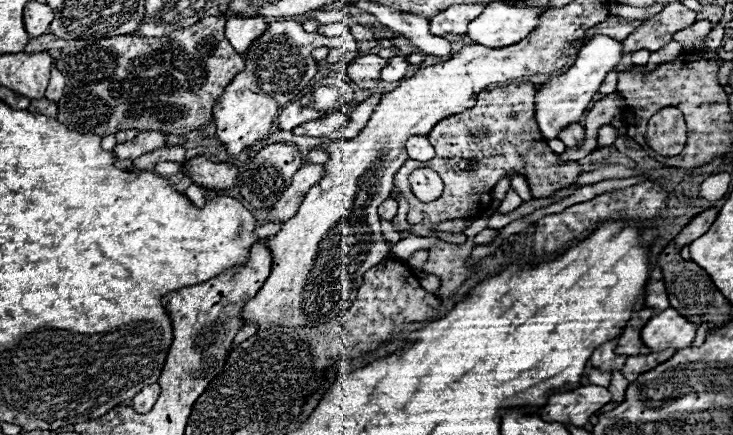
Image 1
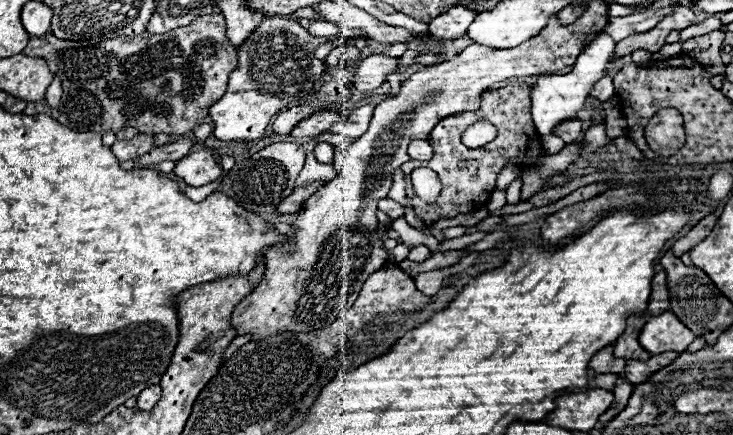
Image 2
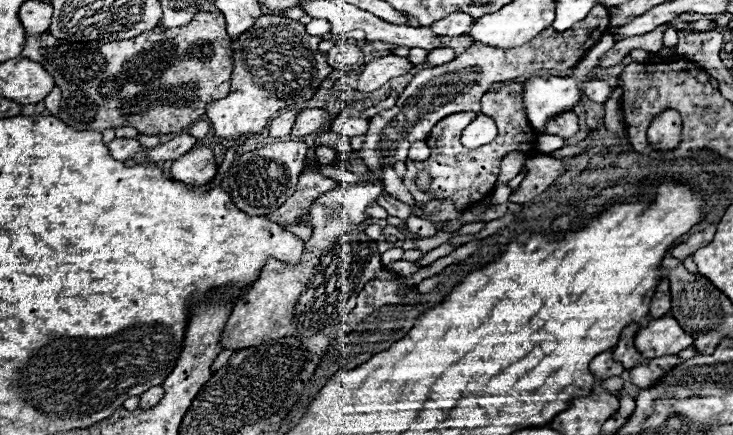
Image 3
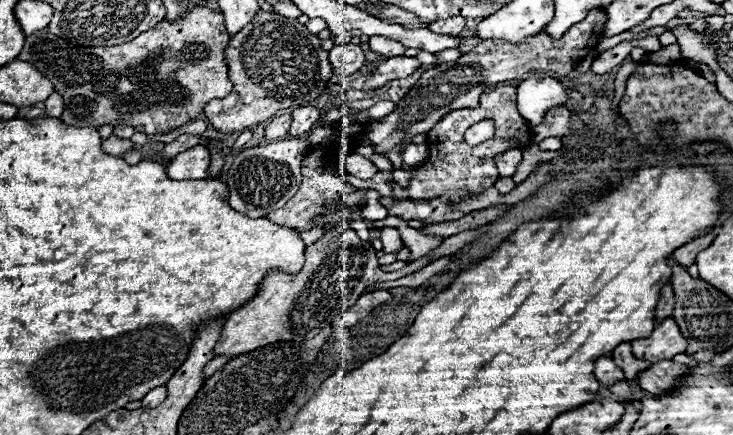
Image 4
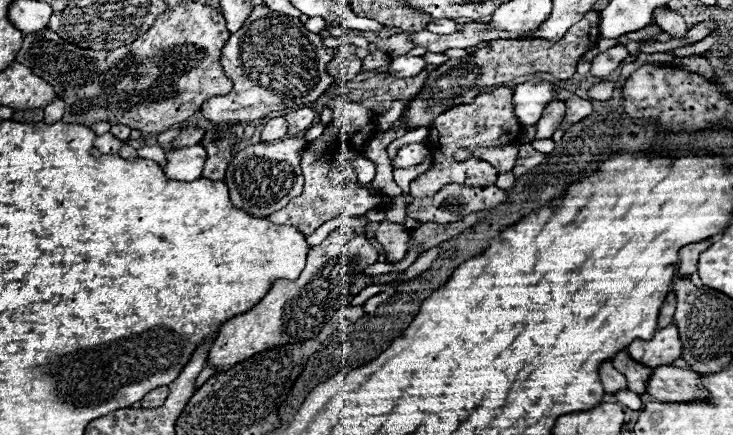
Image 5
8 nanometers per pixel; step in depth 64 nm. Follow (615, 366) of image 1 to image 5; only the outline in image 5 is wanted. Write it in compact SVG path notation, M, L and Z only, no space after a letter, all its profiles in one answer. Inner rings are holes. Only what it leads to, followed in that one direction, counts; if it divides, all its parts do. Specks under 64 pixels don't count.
M610 360L604 362L604 364L600 366L600 378L602 378L602 382L604 382L604 390L606 390L608 394L616 394L616 392L628 388L626 378L624 378L618 370L614 370L614 366L612 366Z

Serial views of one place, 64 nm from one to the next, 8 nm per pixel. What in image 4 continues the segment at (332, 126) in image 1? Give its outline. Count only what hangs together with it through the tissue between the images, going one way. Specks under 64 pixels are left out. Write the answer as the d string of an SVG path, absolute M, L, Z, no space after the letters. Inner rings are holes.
M312 106L294 110L292 112L292 126L290 126L288 134L294 138L308 134L314 128L314 124L320 124L320 116L322 116L322 112L318 108L312 108Z

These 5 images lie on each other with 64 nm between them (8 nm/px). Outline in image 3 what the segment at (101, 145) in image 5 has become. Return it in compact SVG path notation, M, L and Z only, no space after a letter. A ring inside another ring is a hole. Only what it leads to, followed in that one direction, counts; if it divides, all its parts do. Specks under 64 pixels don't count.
M114 138L110 144L110 154L116 158L116 160L126 160L130 156L134 156L136 152L142 150L142 146L138 144L138 140L130 140L130 138Z

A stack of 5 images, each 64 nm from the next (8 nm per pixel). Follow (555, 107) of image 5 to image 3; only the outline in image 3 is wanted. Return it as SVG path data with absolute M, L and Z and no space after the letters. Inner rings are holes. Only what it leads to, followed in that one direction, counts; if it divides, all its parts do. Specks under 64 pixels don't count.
M562 112L556 118L550 118L542 134L552 134L560 138L570 138L578 132L578 118L574 112Z

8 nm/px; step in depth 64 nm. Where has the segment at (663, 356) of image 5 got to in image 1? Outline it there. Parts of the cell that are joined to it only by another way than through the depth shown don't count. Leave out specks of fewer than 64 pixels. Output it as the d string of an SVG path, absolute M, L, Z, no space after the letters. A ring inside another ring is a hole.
M668 308L648 320L648 324L642 328L642 342L652 350L682 350L692 344L696 336L696 326L692 326L686 318L680 318L676 310Z

